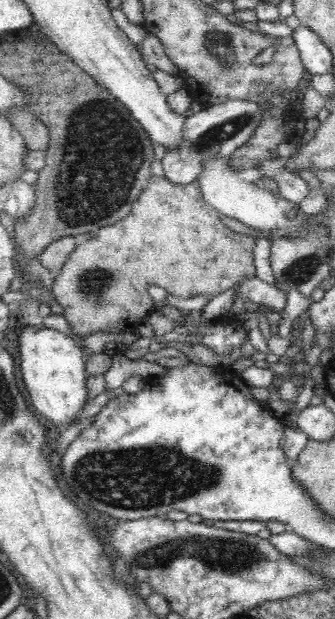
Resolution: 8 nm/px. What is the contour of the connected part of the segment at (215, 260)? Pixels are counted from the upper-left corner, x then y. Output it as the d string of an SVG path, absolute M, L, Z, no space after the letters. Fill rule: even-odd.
M152 175L147 186L140 192L141 196L135 200L133 210L127 218L122 218L113 224L99 229L91 239L86 240L83 244L76 246L75 250L67 258L67 262L61 268L61 274L54 278L51 288L52 297L63 309L62 315L69 323L70 332L73 333L73 341L77 343L79 337L94 334L94 332L130 332L136 334L139 326L144 322L146 317L149 317L155 310L155 302L149 296L149 284L161 286L165 288L169 295L177 298L189 299L194 296L205 296L209 300L213 300L214 296L218 296L231 288L235 288L239 282L246 280L246 278L253 278L256 276L255 263L253 262L253 253L257 239L261 236L260 233L254 232L253 235L238 234L231 232L229 227L221 222L221 213L211 204L209 204L201 192L201 187L198 180L193 180L189 184L175 184L165 176Z

